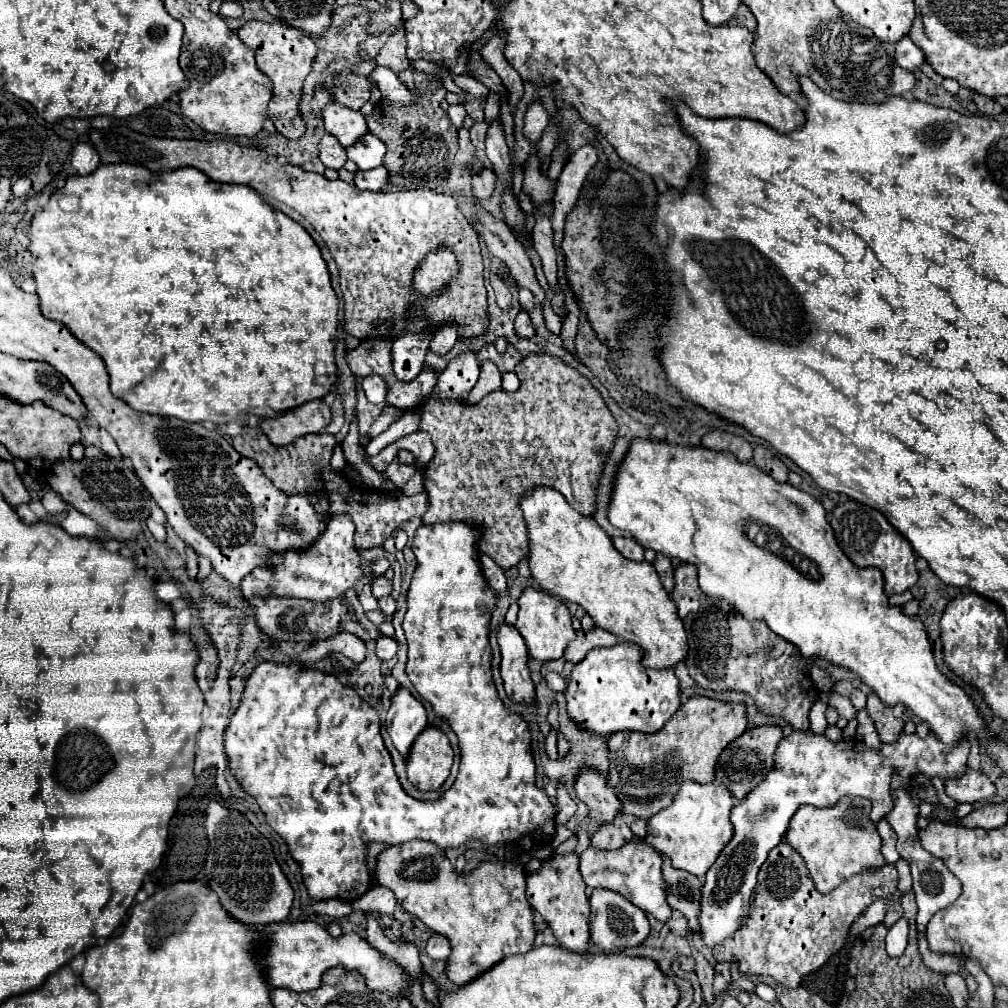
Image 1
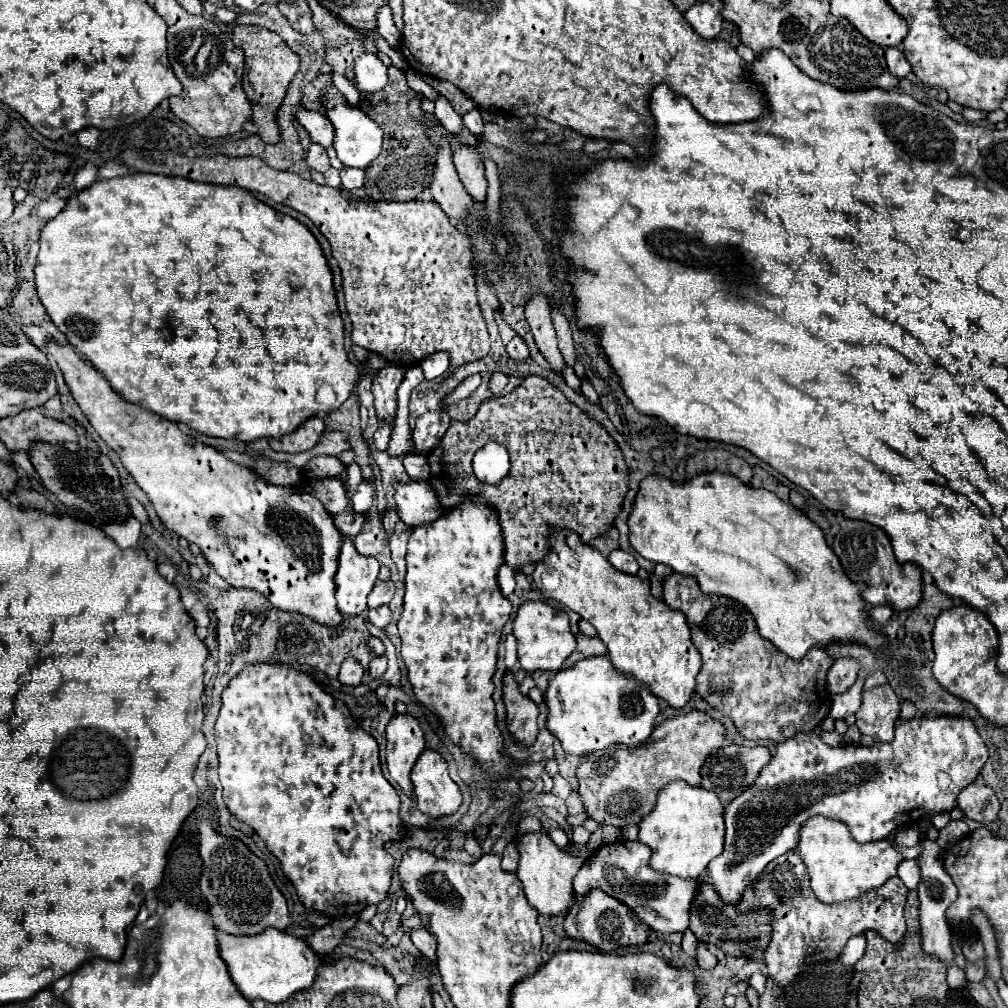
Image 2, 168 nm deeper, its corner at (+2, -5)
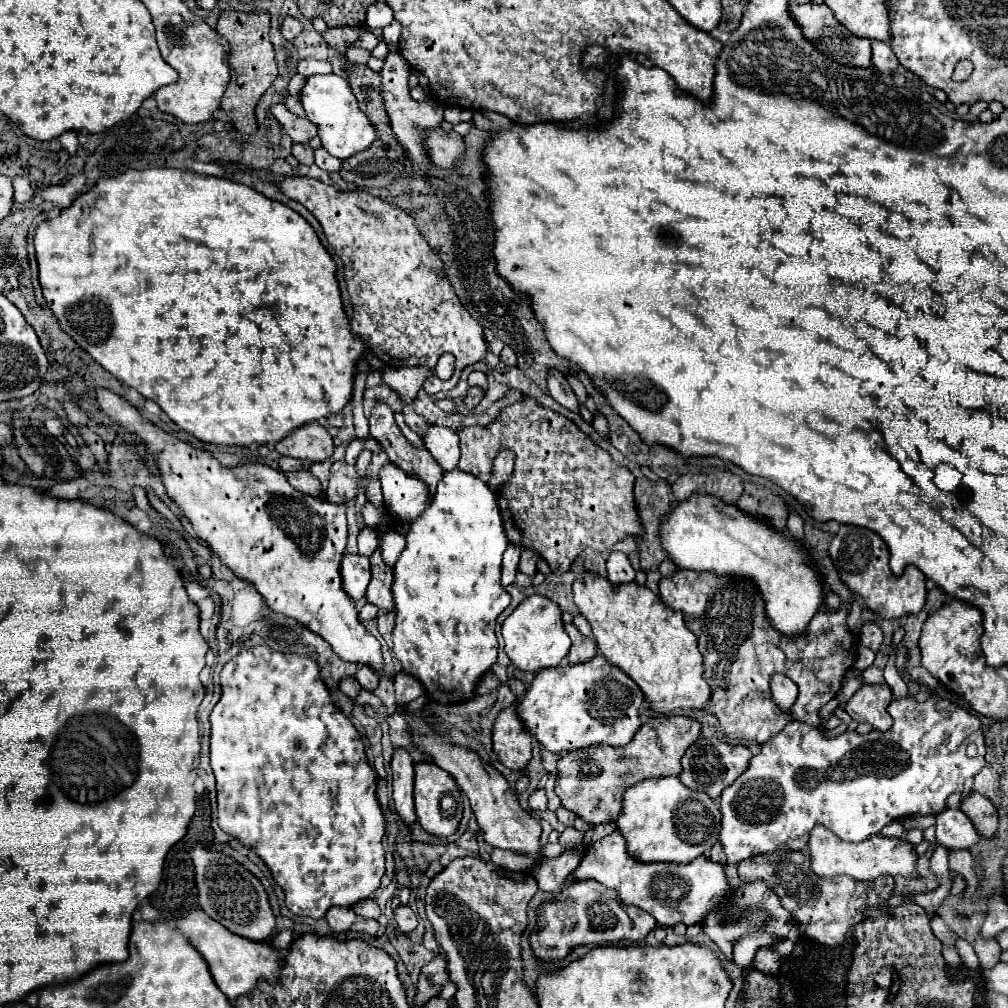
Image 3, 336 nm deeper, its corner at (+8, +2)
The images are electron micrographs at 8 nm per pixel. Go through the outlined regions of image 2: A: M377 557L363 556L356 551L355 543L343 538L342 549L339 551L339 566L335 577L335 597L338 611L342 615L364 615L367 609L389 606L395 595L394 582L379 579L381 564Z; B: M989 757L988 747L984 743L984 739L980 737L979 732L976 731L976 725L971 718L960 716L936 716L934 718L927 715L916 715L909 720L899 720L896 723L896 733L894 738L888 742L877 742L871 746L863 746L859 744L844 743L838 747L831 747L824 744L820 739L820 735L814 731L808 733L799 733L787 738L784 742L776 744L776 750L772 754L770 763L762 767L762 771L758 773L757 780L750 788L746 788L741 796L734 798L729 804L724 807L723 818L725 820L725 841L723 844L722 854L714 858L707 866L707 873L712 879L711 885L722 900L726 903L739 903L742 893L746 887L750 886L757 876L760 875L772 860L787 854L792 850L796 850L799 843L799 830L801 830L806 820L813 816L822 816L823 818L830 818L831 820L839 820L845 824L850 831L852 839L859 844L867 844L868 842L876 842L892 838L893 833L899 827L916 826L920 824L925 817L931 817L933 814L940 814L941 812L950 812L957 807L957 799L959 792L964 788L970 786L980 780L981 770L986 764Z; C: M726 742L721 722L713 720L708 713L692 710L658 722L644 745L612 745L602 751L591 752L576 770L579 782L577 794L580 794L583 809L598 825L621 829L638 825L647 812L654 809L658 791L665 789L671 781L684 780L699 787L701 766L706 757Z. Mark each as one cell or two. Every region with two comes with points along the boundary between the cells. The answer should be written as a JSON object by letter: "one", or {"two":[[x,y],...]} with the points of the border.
{"A":{"two":[[378,578],[366,597],[367,608]]},"B":"one","C":"one"}

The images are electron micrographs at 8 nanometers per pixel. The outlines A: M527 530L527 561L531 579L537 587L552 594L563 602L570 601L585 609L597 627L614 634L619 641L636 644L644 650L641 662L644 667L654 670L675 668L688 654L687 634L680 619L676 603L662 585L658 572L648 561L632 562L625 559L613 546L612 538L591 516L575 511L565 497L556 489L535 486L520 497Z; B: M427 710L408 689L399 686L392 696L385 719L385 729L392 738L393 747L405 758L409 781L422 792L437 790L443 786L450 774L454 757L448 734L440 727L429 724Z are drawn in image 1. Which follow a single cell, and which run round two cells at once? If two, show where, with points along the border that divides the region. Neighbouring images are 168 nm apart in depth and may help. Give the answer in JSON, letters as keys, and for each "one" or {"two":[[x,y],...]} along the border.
{"A":"one","B":{"two":[[428,723],[415,737],[406,758]]}}

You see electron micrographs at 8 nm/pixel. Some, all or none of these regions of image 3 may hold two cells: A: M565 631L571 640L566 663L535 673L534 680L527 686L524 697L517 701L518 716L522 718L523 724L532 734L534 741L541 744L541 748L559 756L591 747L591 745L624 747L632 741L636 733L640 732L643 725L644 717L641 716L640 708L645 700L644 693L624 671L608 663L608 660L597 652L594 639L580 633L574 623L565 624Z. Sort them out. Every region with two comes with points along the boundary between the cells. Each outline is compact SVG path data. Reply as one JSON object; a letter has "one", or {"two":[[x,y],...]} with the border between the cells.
{"A":{"two":[[598,653],[583,662],[566,663]]}}

